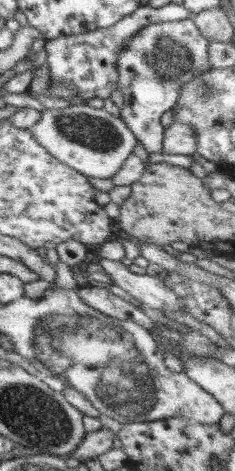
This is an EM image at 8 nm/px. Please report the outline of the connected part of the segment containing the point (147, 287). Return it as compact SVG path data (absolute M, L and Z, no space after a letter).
M101 258L98 263L110 276L111 283L118 285L138 302L160 312L177 312L184 310L182 299L166 287L162 277L148 274L136 274L121 261Z

